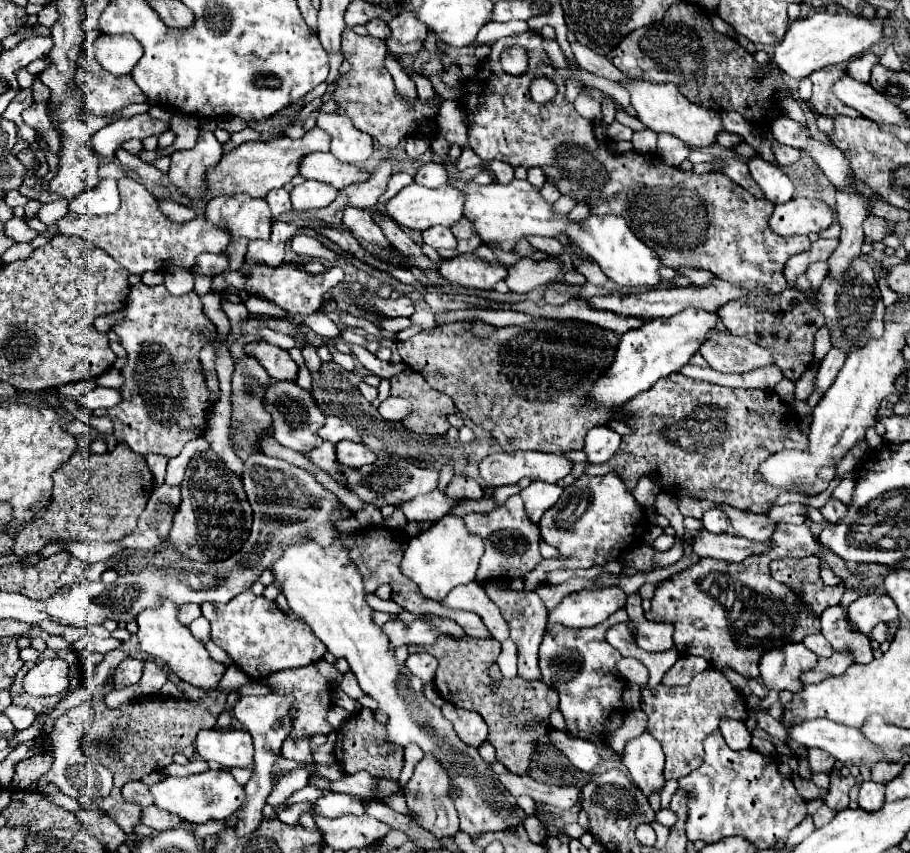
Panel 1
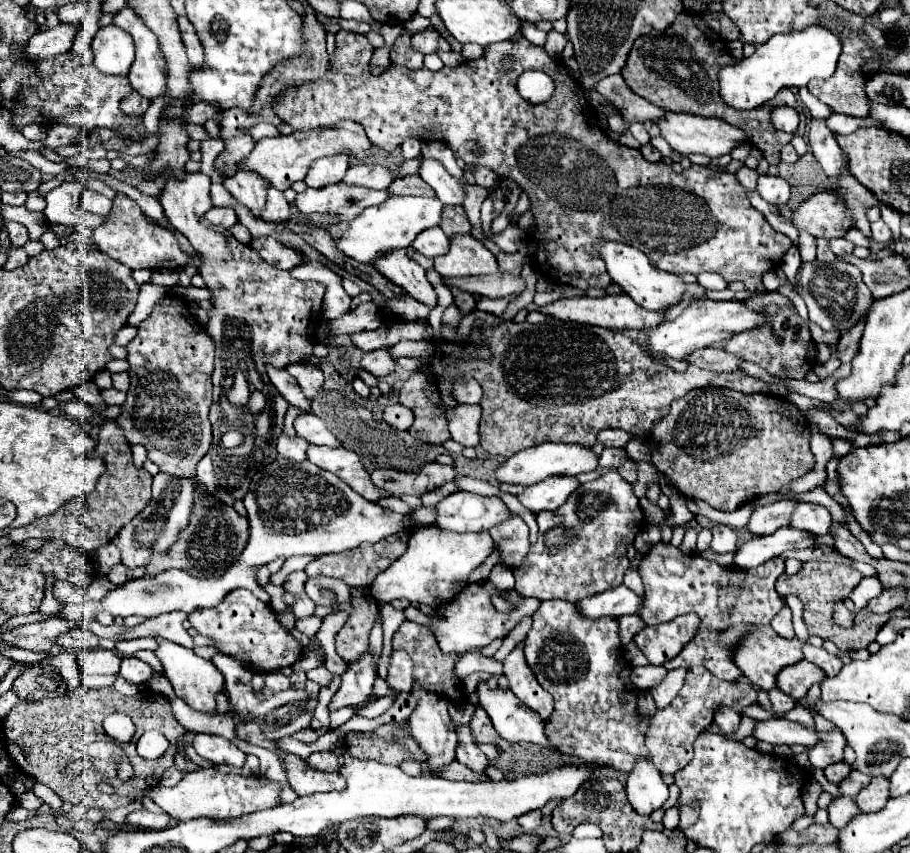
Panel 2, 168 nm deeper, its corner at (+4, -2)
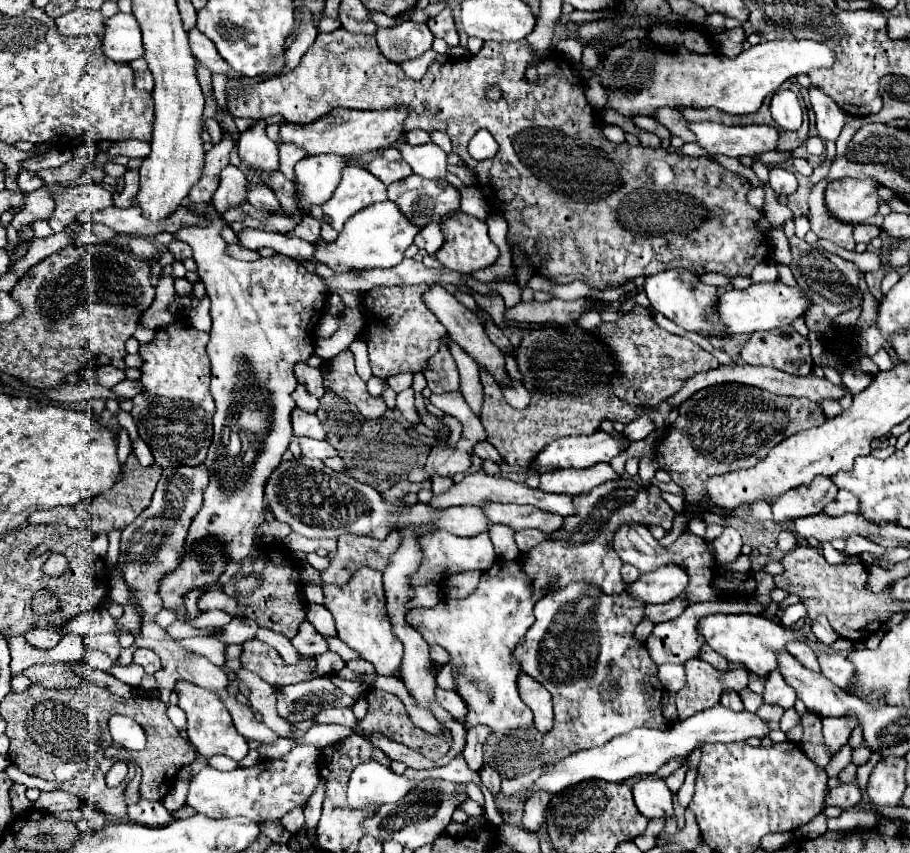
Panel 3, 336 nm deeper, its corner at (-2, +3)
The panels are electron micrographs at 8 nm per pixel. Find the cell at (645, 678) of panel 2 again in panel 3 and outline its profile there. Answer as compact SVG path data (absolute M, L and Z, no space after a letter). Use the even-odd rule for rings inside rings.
M664 664L658 668L658 678L664 684L664 688L668 688L670 692L680 692L686 684L686 672L684 666L676 666L676 664Z

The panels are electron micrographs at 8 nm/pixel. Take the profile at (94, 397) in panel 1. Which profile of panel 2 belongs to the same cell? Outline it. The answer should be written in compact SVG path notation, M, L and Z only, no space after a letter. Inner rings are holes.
M110 387L110 389L102 389L100 395L102 395L102 399L104 399L106 405L118 405L118 407L122 407L122 403L126 401L126 393L116 391L114 387Z

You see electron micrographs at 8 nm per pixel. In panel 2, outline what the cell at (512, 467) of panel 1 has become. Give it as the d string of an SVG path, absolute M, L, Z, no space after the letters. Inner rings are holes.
M542 443L538 447L530 447L530 449L522 449L520 453L512 455L510 459L506 459L504 463L498 465L498 469L494 471L496 481L500 483L508 483L508 485L532 485L538 481L544 481L548 477L566 477L566 475L578 475L578 473L586 473L586 471L594 471L598 467L598 457L584 447L578 445L566 445L566 443Z

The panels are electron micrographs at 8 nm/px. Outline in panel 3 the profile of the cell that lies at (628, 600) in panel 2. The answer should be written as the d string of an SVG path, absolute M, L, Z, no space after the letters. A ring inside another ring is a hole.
M668 564L660 566L650 574L642 574L630 584L630 594L640 598L644 604L664 604L680 596L688 586L688 572L682 566Z

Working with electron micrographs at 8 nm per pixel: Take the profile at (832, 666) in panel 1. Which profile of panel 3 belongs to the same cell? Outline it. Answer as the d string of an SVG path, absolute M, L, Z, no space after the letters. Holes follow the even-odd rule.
M774 670L772 674L766 676L764 692L762 692L764 704L778 704L782 708L792 708L794 696L796 694L794 694L792 686L786 686L786 682L784 682L784 678L780 678L778 670Z

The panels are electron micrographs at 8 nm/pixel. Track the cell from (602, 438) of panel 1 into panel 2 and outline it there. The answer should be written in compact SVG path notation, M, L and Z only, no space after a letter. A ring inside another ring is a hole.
M604 429L598 433L598 443L602 443L604 447L624 447L630 437L632 435L622 429Z

